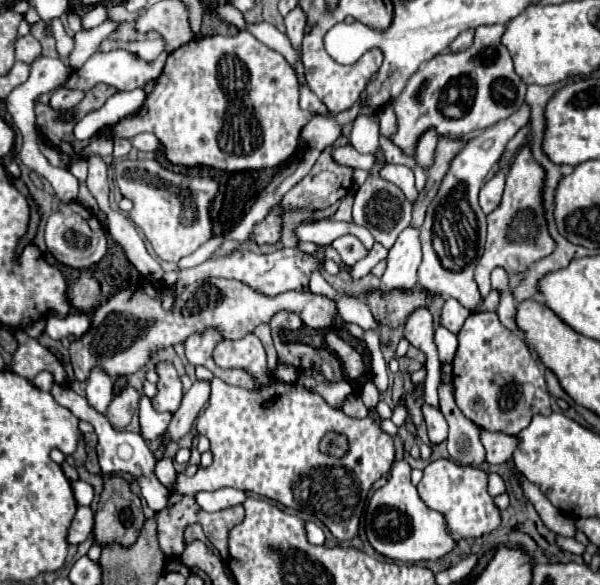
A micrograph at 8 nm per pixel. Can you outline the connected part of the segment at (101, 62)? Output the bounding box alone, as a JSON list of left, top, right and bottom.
[65,50,167,92]

